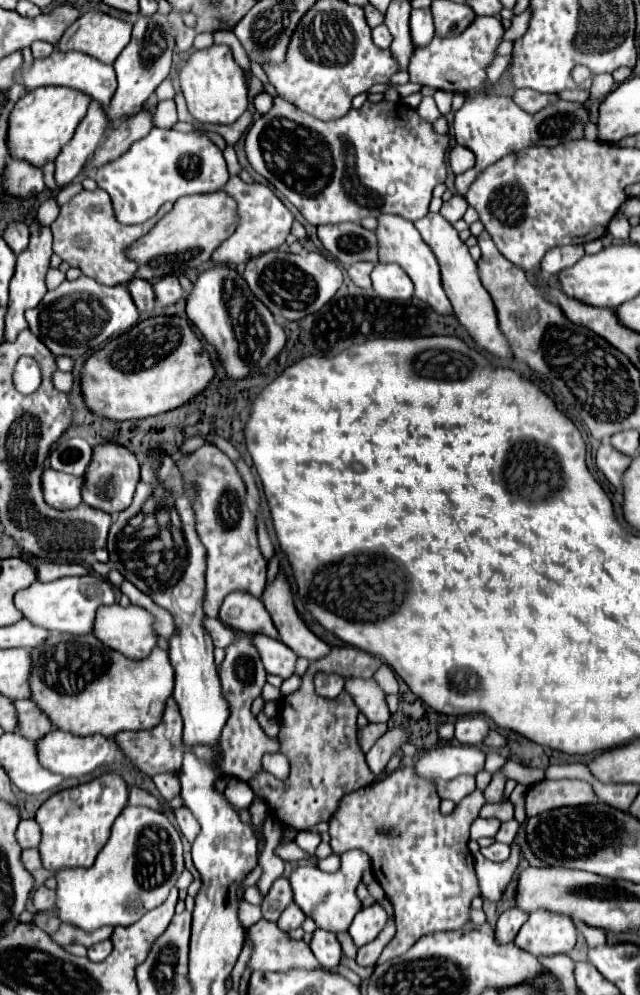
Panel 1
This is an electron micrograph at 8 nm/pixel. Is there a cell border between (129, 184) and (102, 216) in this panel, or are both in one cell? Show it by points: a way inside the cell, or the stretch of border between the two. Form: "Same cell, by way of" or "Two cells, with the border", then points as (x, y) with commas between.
Two cells, with the border (99, 187), (110, 195), (114, 216), (120, 224), (136, 225), (144, 223), (146, 220), (152, 219), (159, 212), (162, 204), (166, 202), (173, 203)

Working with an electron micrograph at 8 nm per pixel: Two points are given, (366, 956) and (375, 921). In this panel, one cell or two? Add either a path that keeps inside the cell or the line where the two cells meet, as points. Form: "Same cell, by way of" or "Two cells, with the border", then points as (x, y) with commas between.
Two cells, with the border (358, 947), (364, 946), (375, 940), (386, 926), (389, 918)

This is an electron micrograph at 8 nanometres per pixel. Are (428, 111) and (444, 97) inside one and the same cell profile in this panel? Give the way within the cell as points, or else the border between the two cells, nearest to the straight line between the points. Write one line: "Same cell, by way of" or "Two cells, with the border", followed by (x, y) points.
Two cells, with the border (433, 96), (441, 115)

